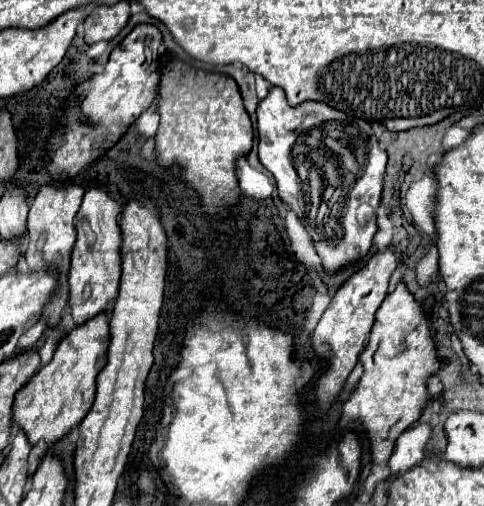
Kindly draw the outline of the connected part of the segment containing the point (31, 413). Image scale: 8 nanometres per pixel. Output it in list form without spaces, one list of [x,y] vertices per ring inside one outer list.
[[[99,314],[75,326],[57,346],[55,356],[17,394],[13,422],[25,430],[31,444],[45,440],[53,444],[79,424],[95,400],[95,378],[105,368],[109,348],[109,314]]]

